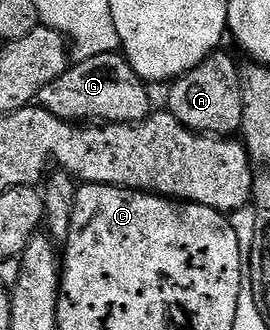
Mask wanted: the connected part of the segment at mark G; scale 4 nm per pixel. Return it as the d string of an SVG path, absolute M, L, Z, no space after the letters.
M120 52L95 55L86 61L77 61L74 66L55 82L56 87L48 90L48 108L69 119L96 119L119 125L144 121L149 116L151 106L146 82L135 75Z

